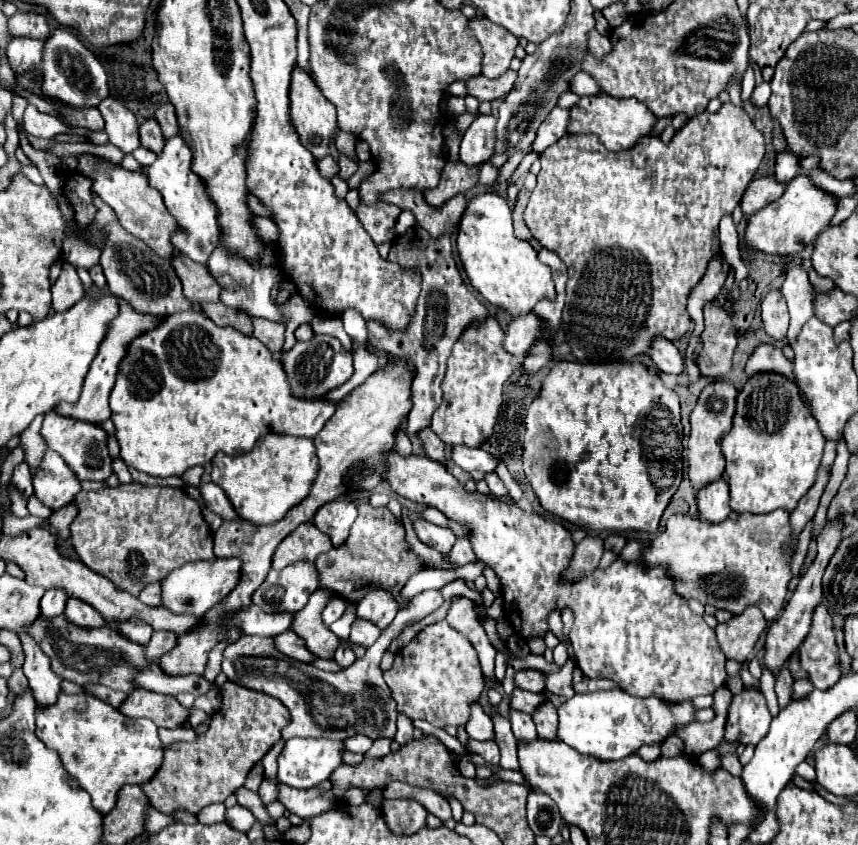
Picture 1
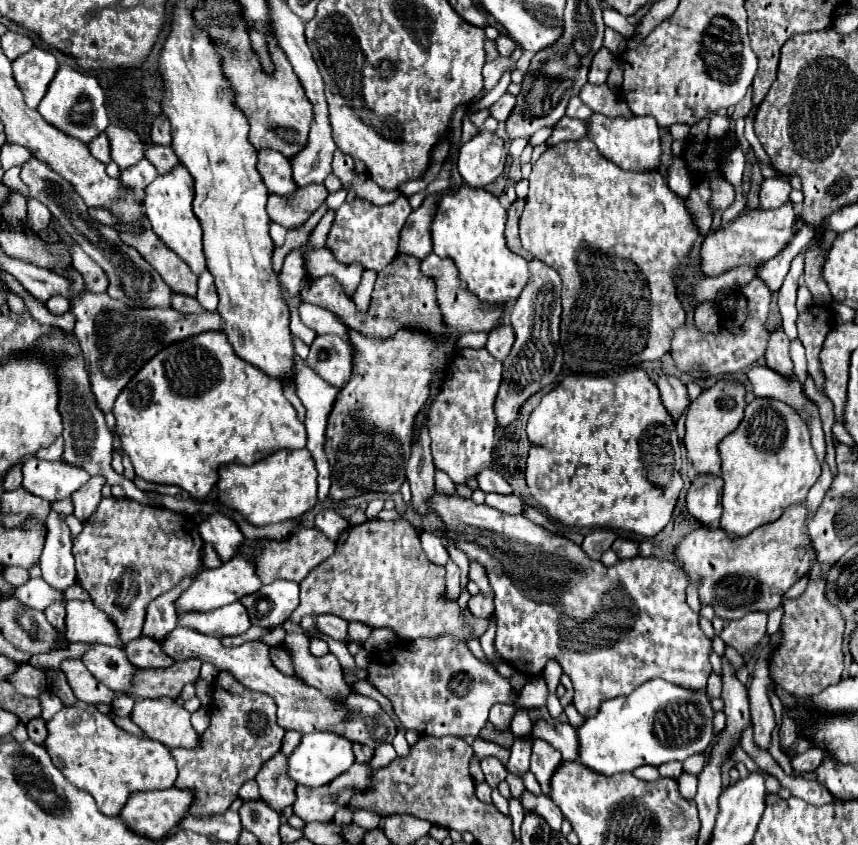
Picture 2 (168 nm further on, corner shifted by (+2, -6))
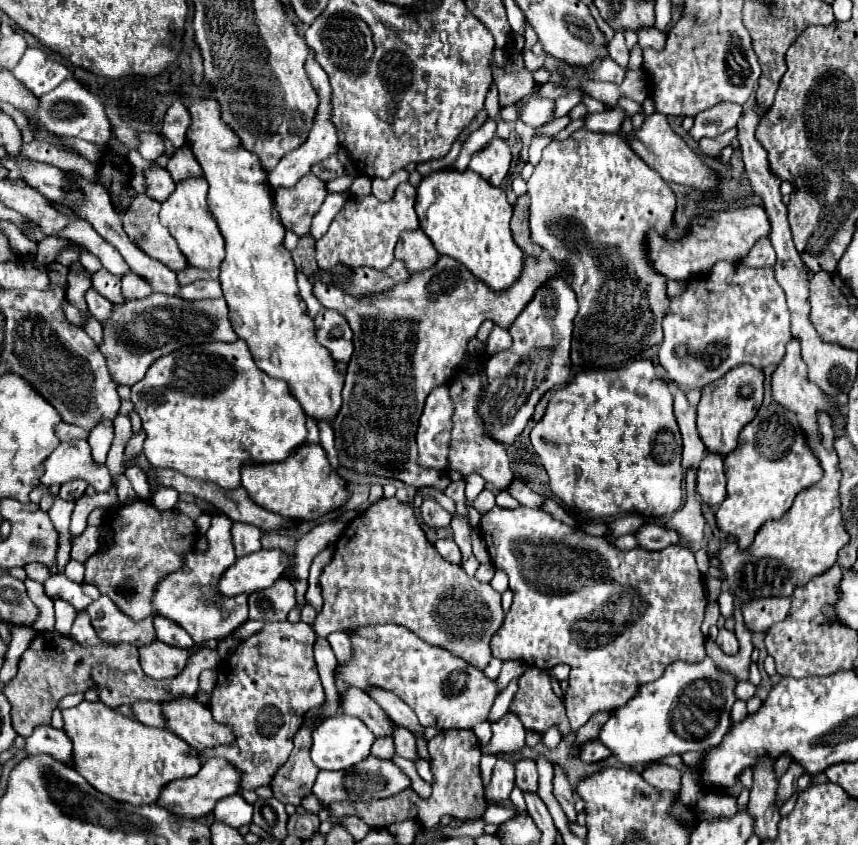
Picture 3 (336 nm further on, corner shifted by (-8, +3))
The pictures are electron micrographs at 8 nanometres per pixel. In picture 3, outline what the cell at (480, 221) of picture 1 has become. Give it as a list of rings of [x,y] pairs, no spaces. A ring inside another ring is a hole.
[[[448,169],[422,177],[416,193],[420,229],[428,235],[440,255],[460,261],[494,291],[512,287],[520,277],[524,253],[510,233],[512,205],[508,203],[504,189],[492,187],[472,169]]]

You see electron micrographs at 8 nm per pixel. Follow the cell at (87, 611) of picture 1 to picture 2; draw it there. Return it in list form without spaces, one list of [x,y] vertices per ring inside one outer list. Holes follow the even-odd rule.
[[[66,602],[66,638],[70,642],[120,646],[118,630],[94,602]]]

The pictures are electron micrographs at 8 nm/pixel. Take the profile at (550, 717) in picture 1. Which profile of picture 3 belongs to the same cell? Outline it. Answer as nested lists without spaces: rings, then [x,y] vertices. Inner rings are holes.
[[[560,769],[554,771],[554,797],[558,797],[558,801],[560,801],[566,817],[568,817],[568,821],[576,823],[576,811],[574,811],[576,799],[574,799],[574,793],[570,789],[570,783],[568,783],[566,775]]]

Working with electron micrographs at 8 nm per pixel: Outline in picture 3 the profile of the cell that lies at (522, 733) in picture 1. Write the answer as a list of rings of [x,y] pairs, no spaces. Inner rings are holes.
[[[518,761],[516,765],[516,787],[522,793],[536,793],[538,791],[538,771],[534,761]]]

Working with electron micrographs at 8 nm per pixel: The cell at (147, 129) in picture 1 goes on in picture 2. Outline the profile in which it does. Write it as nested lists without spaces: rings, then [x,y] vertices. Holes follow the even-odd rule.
[[[152,144],[150,148],[146,148],[144,156],[156,166],[158,174],[164,174],[164,172],[172,170],[172,166],[178,164],[178,158],[176,158],[176,154],[170,150],[170,146],[156,146],[156,144]]]

